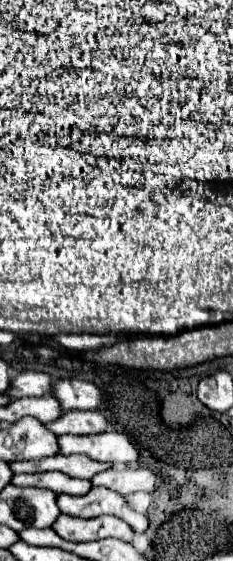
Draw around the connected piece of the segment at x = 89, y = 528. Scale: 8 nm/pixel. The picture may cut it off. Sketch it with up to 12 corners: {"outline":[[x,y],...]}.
{"outline":[[60,515],[52,525],[66,541],[116,537],[134,531],[118,517]]}

